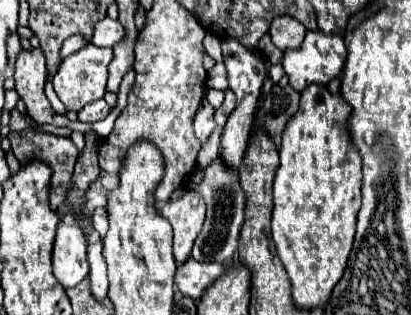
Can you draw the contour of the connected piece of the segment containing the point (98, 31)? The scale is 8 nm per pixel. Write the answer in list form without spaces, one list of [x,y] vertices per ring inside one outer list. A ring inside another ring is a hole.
[[[106,16],[104,20],[96,22],[92,44],[104,46],[104,48],[114,48],[114,44],[118,44],[124,36],[126,36],[124,26],[122,26],[118,20],[110,20],[110,18]]]

